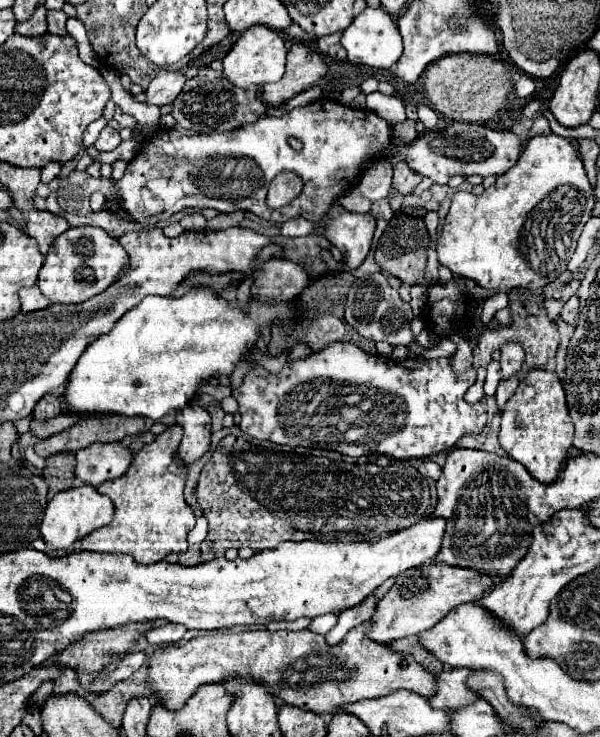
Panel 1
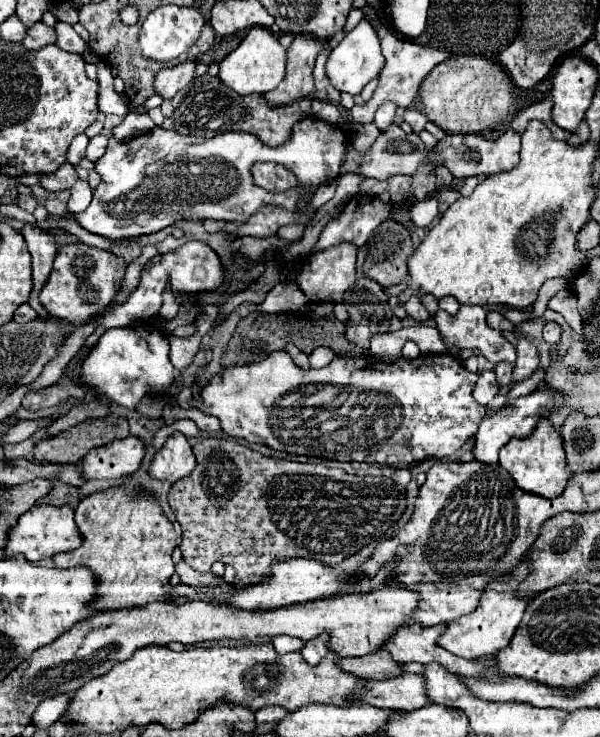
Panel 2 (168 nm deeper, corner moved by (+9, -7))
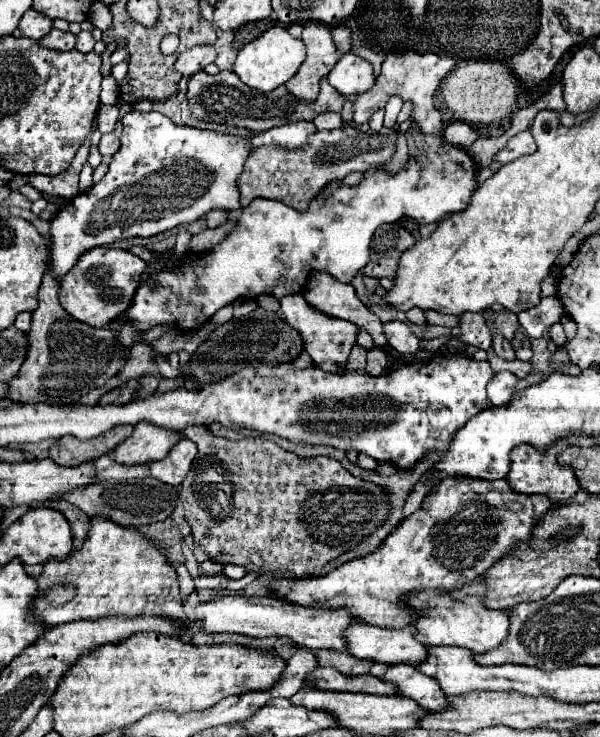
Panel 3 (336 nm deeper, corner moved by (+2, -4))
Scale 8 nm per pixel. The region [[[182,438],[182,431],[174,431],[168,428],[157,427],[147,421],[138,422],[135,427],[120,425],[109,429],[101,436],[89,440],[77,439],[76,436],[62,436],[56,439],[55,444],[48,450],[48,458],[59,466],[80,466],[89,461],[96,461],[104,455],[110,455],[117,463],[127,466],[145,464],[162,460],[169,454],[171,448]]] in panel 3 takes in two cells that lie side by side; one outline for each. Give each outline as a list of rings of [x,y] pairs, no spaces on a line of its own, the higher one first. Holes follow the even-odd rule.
[[[147,421],[138,422],[131,436],[113,449],[110,458],[127,466],[162,460],[182,438],[182,431],[157,427]]]
[[[120,425],[109,429],[101,436],[89,440],[77,439],[76,436],[62,436],[56,439],[55,444],[48,450],[48,458],[59,466],[80,466],[89,461],[96,461],[104,455],[110,455],[113,449],[127,440],[134,427]]]

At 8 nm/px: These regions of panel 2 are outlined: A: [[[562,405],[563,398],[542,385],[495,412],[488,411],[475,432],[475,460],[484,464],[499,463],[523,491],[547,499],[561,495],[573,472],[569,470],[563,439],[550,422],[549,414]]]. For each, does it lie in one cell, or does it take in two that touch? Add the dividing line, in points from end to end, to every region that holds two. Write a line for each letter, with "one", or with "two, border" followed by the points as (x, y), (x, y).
A: two, border (548, 416), (544, 415), (525, 437), (513, 437), (498, 452), (497, 461)

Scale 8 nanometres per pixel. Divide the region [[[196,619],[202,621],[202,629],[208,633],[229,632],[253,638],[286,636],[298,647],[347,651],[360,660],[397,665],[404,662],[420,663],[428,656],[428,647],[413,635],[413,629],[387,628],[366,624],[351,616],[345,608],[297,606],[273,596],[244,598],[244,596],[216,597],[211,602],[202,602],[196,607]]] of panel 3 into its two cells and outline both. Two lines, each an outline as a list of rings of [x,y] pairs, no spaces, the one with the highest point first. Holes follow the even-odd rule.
[[[244,596],[216,597],[211,602],[202,602],[196,607],[196,619],[202,621],[202,629],[208,633],[229,632],[253,638],[286,636],[298,647],[346,651],[342,633],[350,624],[358,622],[345,608],[297,606],[273,596],[244,598]]]
[[[363,621],[350,624],[342,633],[346,651],[350,656],[360,660],[370,660],[381,664],[397,665],[404,662],[420,663],[428,656],[428,647],[421,644],[413,635],[413,629],[387,628],[366,624]]]

